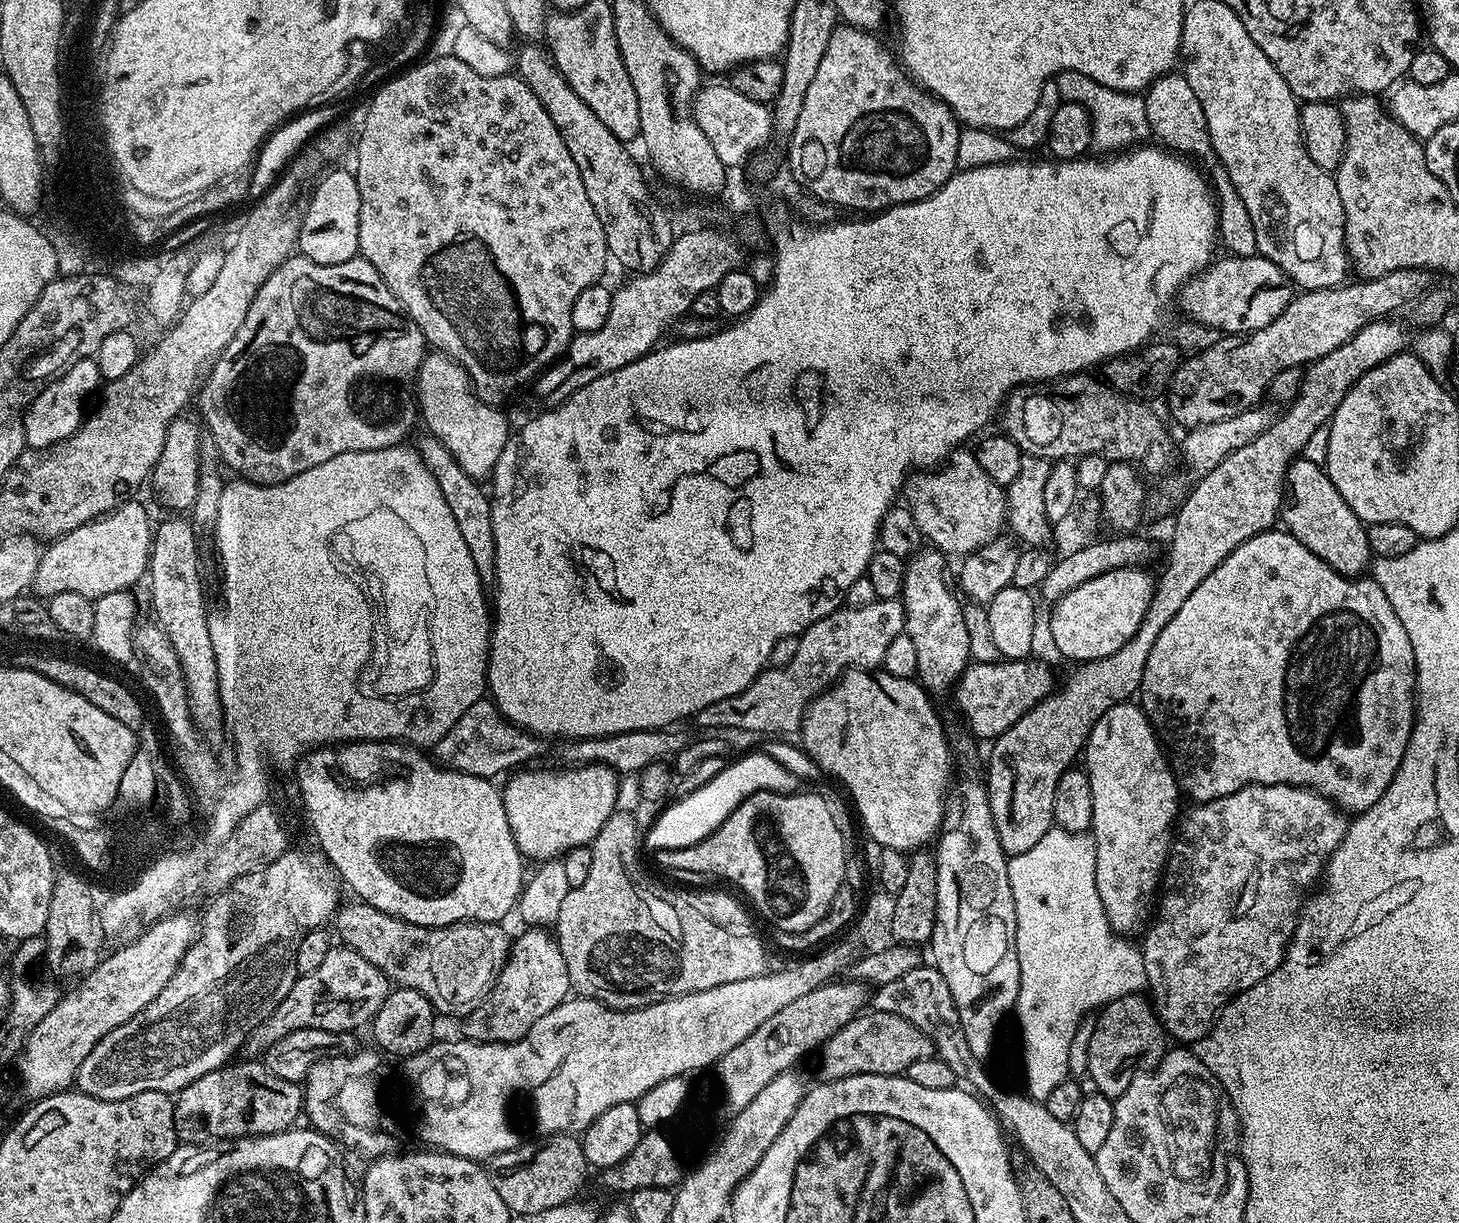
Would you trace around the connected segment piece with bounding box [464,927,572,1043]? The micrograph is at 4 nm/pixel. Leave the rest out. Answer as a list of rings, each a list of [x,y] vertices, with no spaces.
[[[529,927],[524,931],[528,932],[511,941],[508,961],[504,963],[490,995],[465,1019],[467,1039],[480,1043],[520,1040],[536,1022],[569,997],[572,987],[566,958],[562,958],[555,935],[543,927]]]

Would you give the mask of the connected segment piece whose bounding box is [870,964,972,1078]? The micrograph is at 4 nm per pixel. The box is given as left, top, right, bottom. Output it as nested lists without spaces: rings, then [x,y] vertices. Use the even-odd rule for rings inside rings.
[[[921,964],[904,972],[902,978],[894,978],[894,982],[879,985],[871,993],[870,1008],[873,1012],[906,1018],[931,1040],[933,1049],[956,1072],[957,1077],[968,1077],[972,1052],[968,1049],[970,1041],[964,1033],[960,1008],[954,1002],[954,994],[950,994],[950,986],[946,986],[946,978],[942,978],[941,972],[934,966]]]

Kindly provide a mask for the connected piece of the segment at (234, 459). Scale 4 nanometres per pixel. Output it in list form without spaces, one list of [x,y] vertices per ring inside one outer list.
[[[293,254],[285,264],[278,266],[278,270],[270,274],[270,278],[266,278],[238,334],[230,338],[230,342],[216,357],[203,381],[200,403],[204,406],[204,420],[208,423],[207,435],[218,446],[221,461],[236,471],[233,473],[258,484],[277,484],[280,477],[319,469],[322,462],[330,462],[330,458],[338,454],[382,450],[403,445],[407,441],[404,439],[411,434],[412,427],[418,424],[416,381],[420,379],[420,368],[424,364],[425,355],[426,341],[422,330],[402,311],[399,300],[388,289],[382,274],[378,274],[371,262],[357,254],[353,260],[346,262],[319,264],[307,260],[302,254]]]

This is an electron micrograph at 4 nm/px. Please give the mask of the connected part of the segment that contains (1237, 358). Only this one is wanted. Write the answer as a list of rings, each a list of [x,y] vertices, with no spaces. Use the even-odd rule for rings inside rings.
[[[1399,268],[1398,270],[1390,270],[1386,274],[1382,274],[1373,280],[1361,279],[1360,284],[1352,284],[1353,282],[1345,282],[1339,288],[1323,288],[1322,290],[1304,290],[1299,294],[1293,295],[1290,306],[1286,306],[1286,310],[1282,310],[1282,314],[1278,314],[1278,318],[1274,318],[1274,322],[1270,322],[1270,326],[1262,326],[1262,330],[1250,332],[1247,334],[1224,334],[1221,335],[1211,346],[1204,348],[1202,354],[1197,356],[1189,356],[1181,363],[1180,369],[1174,374],[1174,378],[1168,383],[1166,389],[1166,397],[1168,396],[1168,412],[1180,424],[1185,424],[1185,429],[1191,430],[1200,424],[1209,424],[1210,422],[1218,422],[1222,418],[1230,415],[1230,410],[1243,410],[1261,403],[1260,395],[1269,391],[1269,384],[1273,378],[1287,368],[1300,368],[1312,364],[1318,358],[1322,358],[1326,354],[1330,354],[1330,350],[1338,350],[1338,346],[1342,346],[1342,342],[1346,342],[1354,334],[1358,334],[1358,330],[1362,330],[1370,322],[1381,318],[1391,317],[1396,314],[1403,304],[1419,301],[1420,297],[1429,291],[1428,285],[1429,273],[1423,268]]]

